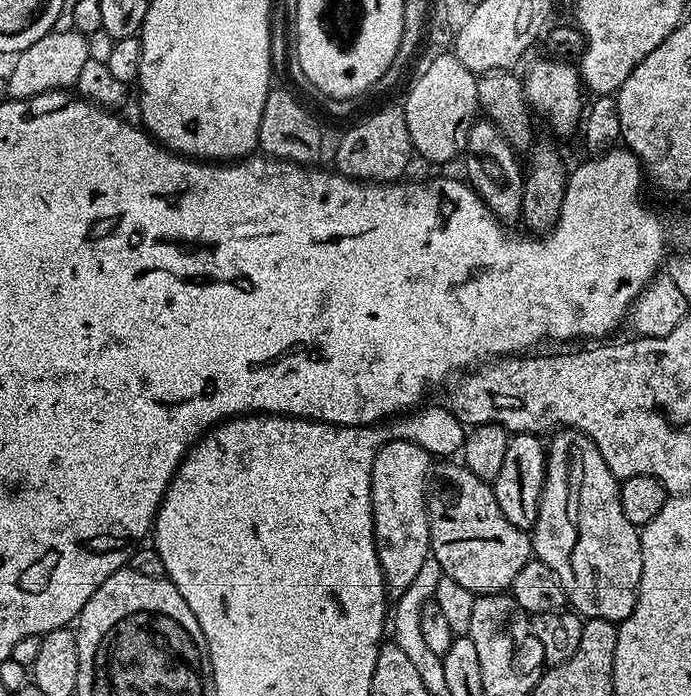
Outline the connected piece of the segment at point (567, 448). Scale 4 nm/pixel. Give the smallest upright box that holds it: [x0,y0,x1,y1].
[530,428,642,622]

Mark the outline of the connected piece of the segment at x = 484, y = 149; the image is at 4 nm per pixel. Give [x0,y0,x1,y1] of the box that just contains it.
[463,118,524,222]

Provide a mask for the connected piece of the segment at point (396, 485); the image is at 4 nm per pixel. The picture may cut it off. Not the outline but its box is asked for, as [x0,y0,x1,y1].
[372,439,432,597]

